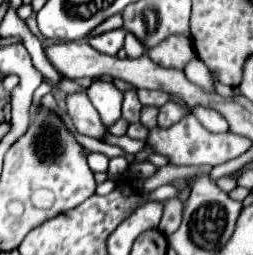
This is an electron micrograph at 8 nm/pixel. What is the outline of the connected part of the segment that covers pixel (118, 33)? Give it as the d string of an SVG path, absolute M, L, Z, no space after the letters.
M116 28L116 30L104 32L104 34L92 36L88 40L88 44L92 44L92 48L96 48L102 54L114 56L122 48L122 44L124 44L124 28Z

